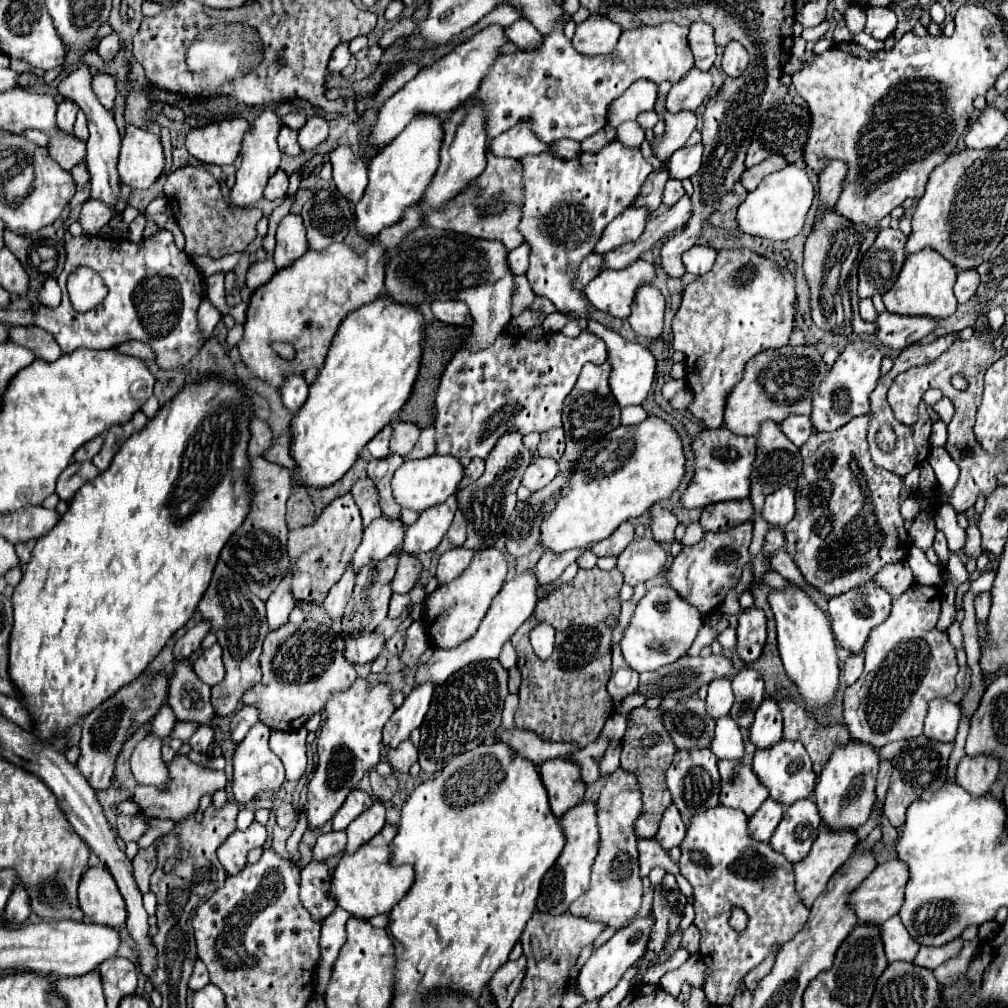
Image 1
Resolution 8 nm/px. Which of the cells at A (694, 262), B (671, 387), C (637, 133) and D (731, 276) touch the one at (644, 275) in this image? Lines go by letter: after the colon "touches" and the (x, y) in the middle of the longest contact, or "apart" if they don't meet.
A: apart
B: apart
C: apart
D: apart

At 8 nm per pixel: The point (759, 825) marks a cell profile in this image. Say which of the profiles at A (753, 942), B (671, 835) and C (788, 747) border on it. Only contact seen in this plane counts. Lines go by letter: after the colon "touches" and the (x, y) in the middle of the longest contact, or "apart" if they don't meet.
A: touches (751, 836)
B: apart
C: touches (777, 801)

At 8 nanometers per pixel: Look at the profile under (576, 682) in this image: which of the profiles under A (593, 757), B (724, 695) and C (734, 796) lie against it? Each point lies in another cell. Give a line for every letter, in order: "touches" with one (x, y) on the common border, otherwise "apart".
A: touches (588, 744)
B: apart
C: apart

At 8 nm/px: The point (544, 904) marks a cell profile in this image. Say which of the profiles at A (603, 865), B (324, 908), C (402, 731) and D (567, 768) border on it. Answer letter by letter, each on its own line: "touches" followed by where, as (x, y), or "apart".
A: touches (593, 859)
B: apart
C: apart
D: touches (570, 808)

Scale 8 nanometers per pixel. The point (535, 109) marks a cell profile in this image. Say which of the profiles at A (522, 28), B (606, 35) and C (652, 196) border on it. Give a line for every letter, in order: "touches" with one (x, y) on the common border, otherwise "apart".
A: touches (535, 47)
B: touches (595, 55)
C: apart

